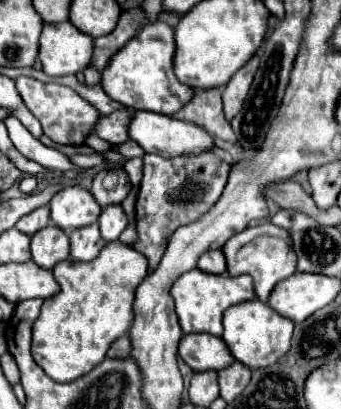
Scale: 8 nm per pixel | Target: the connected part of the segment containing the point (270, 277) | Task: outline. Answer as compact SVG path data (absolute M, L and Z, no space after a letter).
M261 223L255 227L247 227L245 231L233 235L225 245L223 253L227 257L227 271L229 275L251 275L255 283L255 293L259 301L267 301L271 289L287 279L291 273L295 273L297 255L293 251L293 241L285 229L275 227L273 223Z

